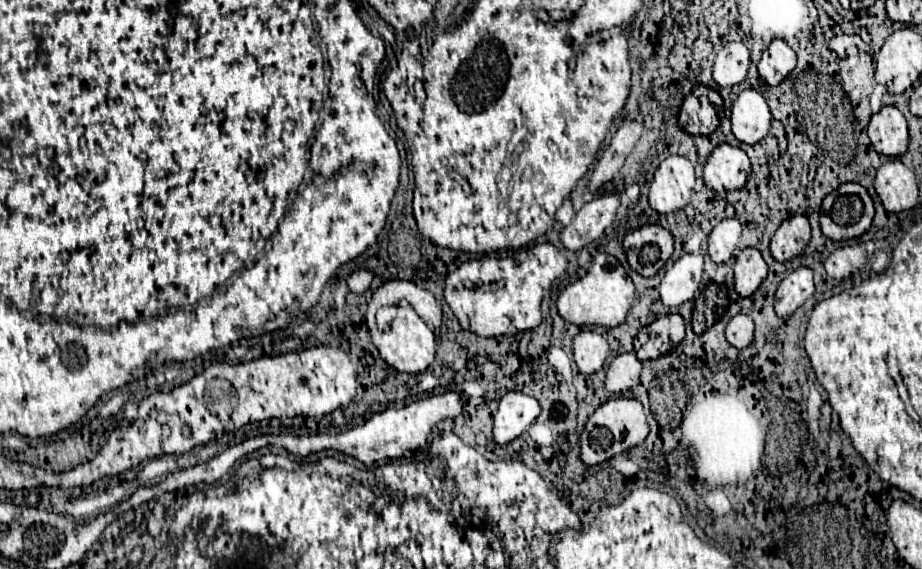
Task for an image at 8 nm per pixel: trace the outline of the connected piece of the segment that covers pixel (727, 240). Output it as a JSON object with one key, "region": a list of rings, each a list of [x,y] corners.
{"region":[[[724,219],[712,229],[708,239],[708,253],[714,263],[724,263],[732,257],[740,233],[742,233],[742,225],[738,219]]]}

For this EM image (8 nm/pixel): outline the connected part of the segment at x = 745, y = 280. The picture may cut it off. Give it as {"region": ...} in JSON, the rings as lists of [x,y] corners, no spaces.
{"region":[[[744,249],[736,257],[734,287],[740,297],[750,297],[766,279],[768,265],[758,249]]]}

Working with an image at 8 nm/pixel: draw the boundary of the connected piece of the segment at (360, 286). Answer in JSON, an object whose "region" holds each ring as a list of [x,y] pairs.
{"region":[[[354,271],[350,277],[348,277],[348,287],[350,287],[350,291],[354,291],[354,293],[366,293],[368,291],[368,287],[370,287],[370,283],[372,283],[372,273],[370,271]]]}

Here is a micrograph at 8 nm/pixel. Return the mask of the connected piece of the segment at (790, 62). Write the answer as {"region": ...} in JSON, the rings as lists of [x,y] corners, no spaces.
{"region":[[[774,39],[758,63],[758,73],[768,85],[780,85],[792,73],[794,67],[796,53],[788,47],[786,41]]]}

